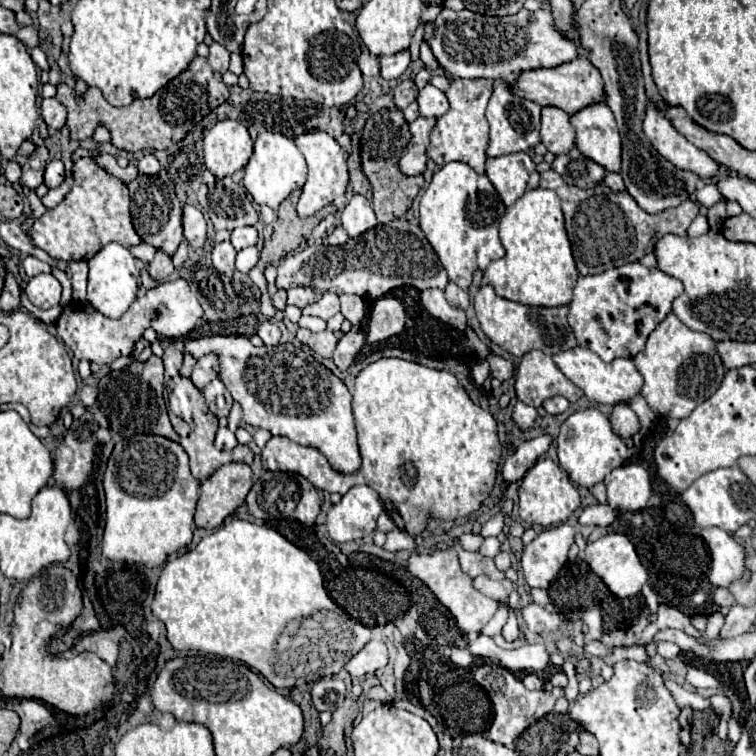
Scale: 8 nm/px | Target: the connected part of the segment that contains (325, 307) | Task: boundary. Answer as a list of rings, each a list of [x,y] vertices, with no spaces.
[[[326,292],[318,302],[310,304],[302,310],[302,314],[306,314],[306,316],[318,316],[322,320],[330,320],[338,312],[340,312],[340,300],[336,294],[330,294],[330,292]]]

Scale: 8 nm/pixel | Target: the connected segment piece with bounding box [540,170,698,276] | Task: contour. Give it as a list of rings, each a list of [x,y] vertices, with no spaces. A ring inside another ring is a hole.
[[[554,170],[542,172],[542,188],[554,190],[562,200],[562,212],[566,220],[566,232],[572,244],[576,268],[580,276],[600,274],[610,268],[618,268],[630,262],[638,262],[650,248],[652,240],[660,230],[660,224],[666,220],[666,232],[686,236],[690,222],[698,216],[698,204],[686,200],[674,210],[664,210],[662,214],[644,212],[628,192],[612,192],[604,182],[582,190],[578,186],[566,184]]]

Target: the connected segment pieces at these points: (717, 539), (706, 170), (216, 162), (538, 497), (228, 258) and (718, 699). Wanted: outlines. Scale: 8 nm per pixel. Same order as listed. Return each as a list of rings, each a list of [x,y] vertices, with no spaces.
[[[704,528],[700,536],[706,540],[712,556],[710,566],[710,582],[714,586],[730,586],[734,580],[742,578],[748,580],[750,574],[744,568],[744,550],[740,544],[734,542],[734,538],[720,530],[720,528]]]
[[[646,106],[642,126],[650,144],[676,168],[690,170],[700,178],[712,178],[718,172],[718,164],[704,150],[676,132],[672,122],[654,106]]]
[[[222,120],[204,136],[204,164],[216,178],[232,176],[244,170],[252,156],[252,146],[248,128],[236,120]]]
[[[538,460],[526,472],[524,482],[518,490],[518,498],[520,498],[520,518],[524,522],[540,524],[544,528],[566,522],[572,516],[572,512],[580,506],[580,496],[578,496],[576,486],[570,482],[568,474],[552,460]]]
[[[218,242],[214,244],[214,250],[212,250],[212,264],[220,274],[232,274],[234,256],[236,256],[236,250],[230,242]]]
[[[712,696],[710,702],[712,702],[712,708],[716,710],[716,714],[722,720],[730,720],[730,716],[732,716],[732,702],[730,702],[728,696]]]

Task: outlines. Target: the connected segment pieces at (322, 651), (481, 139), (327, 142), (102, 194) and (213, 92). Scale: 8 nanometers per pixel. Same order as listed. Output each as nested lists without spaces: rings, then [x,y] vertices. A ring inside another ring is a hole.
[[[228,516],[220,527],[208,536],[204,536],[194,550],[166,562],[166,566],[160,574],[156,594],[154,594],[154,600],[152,600],[150,608],[152,608],[152,614],[166,624],[168,642],[176,650],[196,650],[204,654],[215,654],[216,656],[222,656],[222,658],[230,658],[230,660],[240,660],[240,662],[248,664],[252,670],[256,670],[258,674],[262,674],[276,688],[294,688],[300,682],[308,684],[308,682],[316,682],[324,676],[338,674],[344,668],[344,664],[370,640],[370,628],[366,628],[360,622],[352,620],[342,608],[338,608],[330,600],[330,596],[324,590],[324,580],[320,578],[318,564],[304,550],[290,544],[284,536],[280,536],[276,530],[272,530],[264,521],[262,524],[260,522],[244,522],[244,520],[236,517],[232,518],[232,516]]]
[[[474,78],[474,80],[452,80],[450,88],[446,90],[450,110],[440,116],[430,132],[430,146],[428,158],[438,166],[446,166],[448,162],[466,162],[478,174],[484,174],[486,162],[486,146],[488,146],[488,122],[486,122],[486,106],[492,94],[492,80]]]
[[[326,132],[302,134],[296,138],[296,146],[300,148],[300,152],[304,154],[304,158],[308,162],[308,180],[306,180],[302,196],[298,200],[298,216],[308,218],[308,216],[316,214],[320,208],[332,204],[338,196],[346,194],[350,174],[348,174],[344,150],[338,146],[338,142],[330,134],[326,134]]]
[[[92,158],[76,160],[72,172],[74,182],[64,200],[56,208],[46,210],[32,224],[30,238],[34,246],[42,248],[54,260],[74,262],[90,260],[108,242],[118,242],[126,248],[138,244],[140,238],[132,226],[130,196],[126,184],[102,170]]]
[[[196,56],[186,72],[182,72],[170,84],[160,88],[152,98],[134,100],[130,106],[114,108],[104,100],[98,88],[86,90],[80,96],[76,94],[76,90],[70,90],[66,84],[58,86],[56,100],[64,104],[68,110],[66,126],[70,130],[70,140],[80,142],[80,140],[92,138],[98,126],[106,126],[112,136],[112,144],[118,150],[134,154],[140,150],[168,150],[170,146],[184,140],[186,134],[194,128],[194,124],[212,112],[208,102],[210,96],[216,96],[220,106],[222,102],[228,100],[230,92],[228,92],[228,86],[222,82],[222,76],[210,68],[206,58]]]

